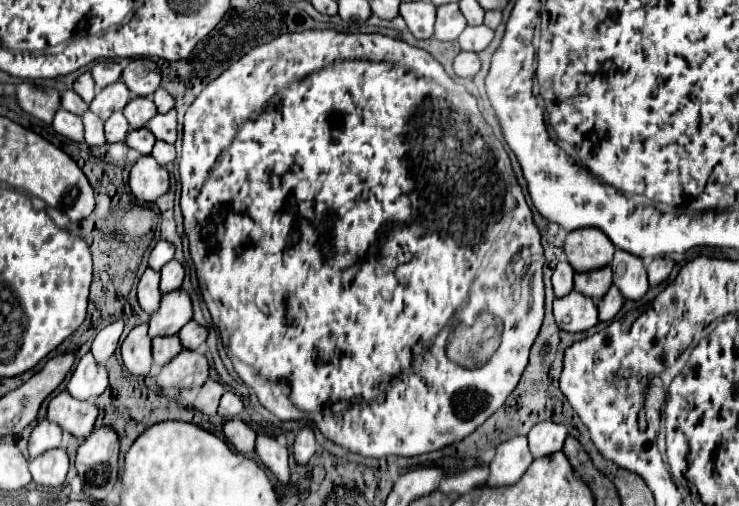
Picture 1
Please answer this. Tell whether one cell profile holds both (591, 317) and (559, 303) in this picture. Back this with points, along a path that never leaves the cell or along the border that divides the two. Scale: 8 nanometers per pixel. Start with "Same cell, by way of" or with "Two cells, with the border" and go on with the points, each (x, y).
Same cell, by way of (576, 319), (571, 305)

